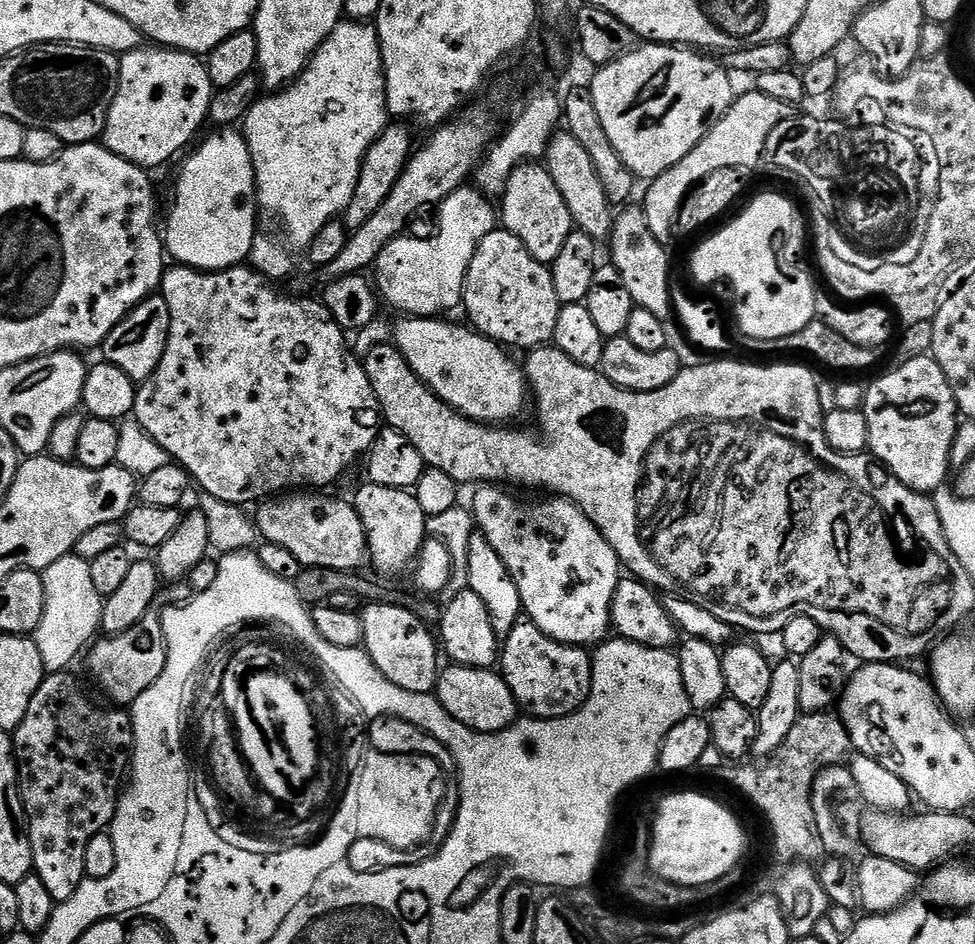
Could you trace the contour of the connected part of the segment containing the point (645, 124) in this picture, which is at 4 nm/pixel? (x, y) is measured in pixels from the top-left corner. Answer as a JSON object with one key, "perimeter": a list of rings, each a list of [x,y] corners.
{"perimeter":[[[644,42],[622,58],[595,69],[596,77],[590,83],[594,110],[598,110],[602,130],[606,130],[606,138],[610,138],[614,150],[618,150],[618,158],[626,162],[637,181],[657,180],[670,170],[670,166],[678,166],[678,162],[682,162],[682,158],[702,142],[708,129],[721,120],[731,106],[733,77],[723,63],[715,64],[708,56],[711,55],[684,46]]]}

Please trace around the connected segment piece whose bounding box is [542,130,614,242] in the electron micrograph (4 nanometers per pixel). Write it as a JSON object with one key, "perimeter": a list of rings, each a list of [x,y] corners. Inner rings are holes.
{"perimeter":[[[567,130],[553,132],[544,149],[542,163],[547,168],[550,178],[554,178],[554,186],[558,186],[562,194],[566,210],[570,210],[572,215],[573,225],[598,242],[607,241],[612,235],[614,208],[609,204],[602,184],[598,182],[598,174],[590,163],[590,154],[586,154],[578,138],[574,138],[574,134]]]}

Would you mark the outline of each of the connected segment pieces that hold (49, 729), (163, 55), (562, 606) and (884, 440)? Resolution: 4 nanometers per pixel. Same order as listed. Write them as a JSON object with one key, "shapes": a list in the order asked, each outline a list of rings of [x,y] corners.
{"shapes":[[[[63,671],[52,675],[45,675],[42,686],[38,686],[38,694],[30,698],[30,710],[26,710],[26,718],[16,727],[14,733],[14,751],[16,753],[16,779],[20,785],[20,801],[24,803],[24,818],[30,838],[30,850],[32,851],[32,867],[34,874],[42,878],[42,886],[50,892],[50,898],[54,902],[69,900],[78,890],[78,886],[84,879],[84,855],[86,854],[86,842],[94,838],[98,833],[105,831],[111,825],[114,814],[116,813],[116,802],[122,795],[122,784],[120,779],[125,779],[126,773],[130,768],[130,753],[132,751],[132,718],[123,707],[112,706],[99,708],[86,693],[80,689],[80,684],[71,676],[71,671]]],[[[141,46],[119,57],[118,90],[108,111],[102,143],[131,164],[153,170],[166,163],[171,156],[179,157],[197,139],[196,131],[208,120],[208,107],[212,105],[214,89],[208,77],[208,65],[199,55],[163,46],[148,47],[152,48]]],[[[480,486],[472,496],[470,511],[475,527],[484,535],[486,542],[494,546],[498,558],[506,562],[514,586],[522,598],[523,615],[550,638],[563,644],[596,646],[609,639],[612,622],[612,599],[622,579],[622,565],[614,550],[606,542],[596,526],[586,518],[578,505],[563,498],[544,498],[541,504],[527,504],[515,500],[500,486]]],[[[931,355],[896,364],[893,369],[893,372],[878,377],[872,385],[869,383],[864,394],[862,410],[866,414],[866,426],[870,426],[868,448],[877,461],[881,460],[892,471],[895,479],[915,492],[931,494],[937,488],[945,487],[948,472],[950,476],[951,444],[958,425],[956,399],[950,390],[950,382],[946,382],[946,374],[942,374],[942,366],[938,366]]]]}

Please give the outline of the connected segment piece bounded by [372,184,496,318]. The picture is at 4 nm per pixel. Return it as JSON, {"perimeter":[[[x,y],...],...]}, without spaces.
{"perimeter":[[[465,184],[450,195],[437,207],[436,230],[432,237],[422,239],[402,234],[391,240],[376,256],[373,265],[374,284],[379,295],[401,315],[412,318],[432,318],[442,314],[444,310],[458,308],[463,301],[464,282],[466,270],[473,261],[474,250],[477,249],[486,234],[495,231],[496,210],[489,197],[479,187]]]}

